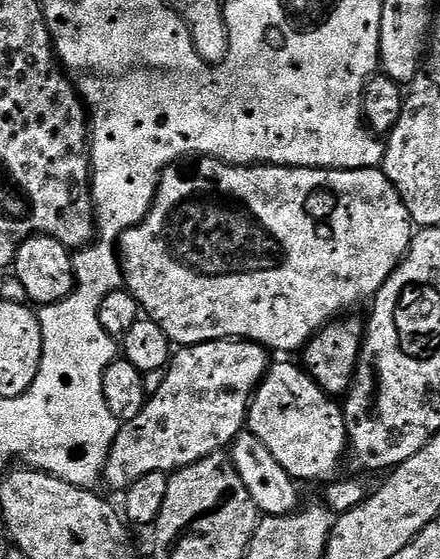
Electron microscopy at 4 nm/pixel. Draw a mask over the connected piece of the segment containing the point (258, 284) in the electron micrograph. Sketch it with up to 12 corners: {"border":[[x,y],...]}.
{"border":[[182,159],[122,233],[174,345],[293,354],[408,252],[381,168]]}

